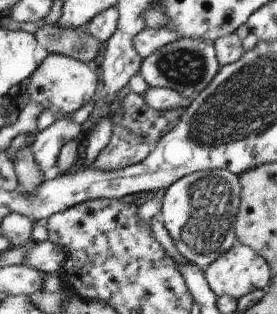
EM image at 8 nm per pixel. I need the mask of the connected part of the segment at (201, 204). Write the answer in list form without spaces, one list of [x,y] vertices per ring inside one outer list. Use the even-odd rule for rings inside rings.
[[[230,170],[195,171],[165,190],[158,214],[166,232],[175,240],[179,254],[205,270],[238,242],[235,226],[242,204],[242,182]]]

